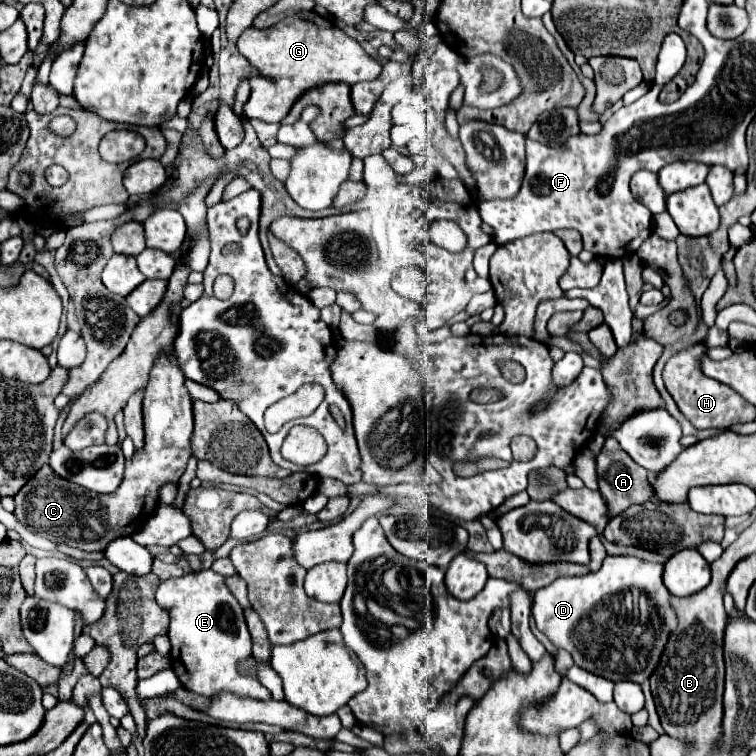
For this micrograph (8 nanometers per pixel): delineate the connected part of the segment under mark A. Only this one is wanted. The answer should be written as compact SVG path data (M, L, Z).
M605 439L601 453L597 455L597 481L599 481L599 493L607 503L609 517L615 517L623 513L633 503L645 503L651 499L651 485L649 485L649 473L637 465L627 453L623 453L621 445L615 439Z

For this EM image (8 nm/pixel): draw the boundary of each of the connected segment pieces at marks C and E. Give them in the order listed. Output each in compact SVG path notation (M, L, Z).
M171 351L171 355L161 355L151 369L143 397L145 447L135 451L133 459L125 463L125 477L117 491L109 495L91 493L73 481L63 481L63 477L59 477L49 465L43 465L13 497L13 515L17 521L53 543L63 543L83 551L103 551L115 537L137 533L155 513L159 487L167 481L179 481L191 457L189 439L193 433L193 411L189 391L183 383L185 375L177 367L175 353Z
M205 569L161 581L155 599L169 613L169 661L183 687L207 697L215 693L239 693L239 697L255 697L259 701L273 699L271 691L257 679L243 677L237 671L237 661L251 655L251 635L245 625L243 607L229 593L221 575Z

